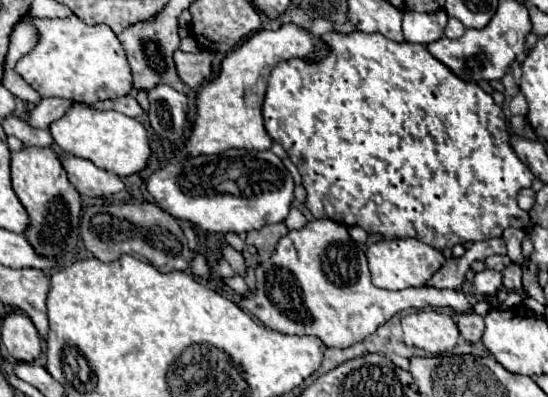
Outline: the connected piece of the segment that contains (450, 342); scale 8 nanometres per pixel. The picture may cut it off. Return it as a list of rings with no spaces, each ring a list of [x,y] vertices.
[[[417,311],[401,319],[403,337],[407,347],[419,347],[427,355],[443,355],[451,351],[459,341],[459,329],[455,321],[445,313]]]

